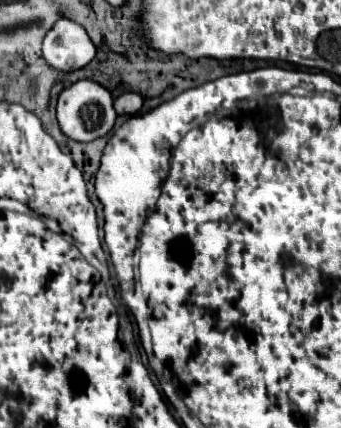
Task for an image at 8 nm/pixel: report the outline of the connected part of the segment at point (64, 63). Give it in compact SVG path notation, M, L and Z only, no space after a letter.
M60 19L46 33L42 45L42 57L48 67L60 73L72 73L86 67L96 55L96 47L82 25Z

